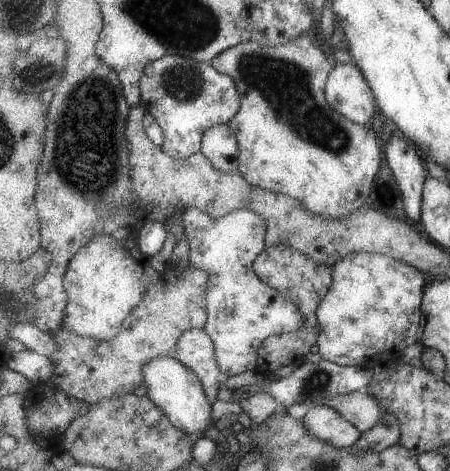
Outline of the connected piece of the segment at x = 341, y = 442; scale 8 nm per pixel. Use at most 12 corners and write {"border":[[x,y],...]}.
{"border":[[322,404],[301,421],[312,436],[339,449],[361,435]]}

